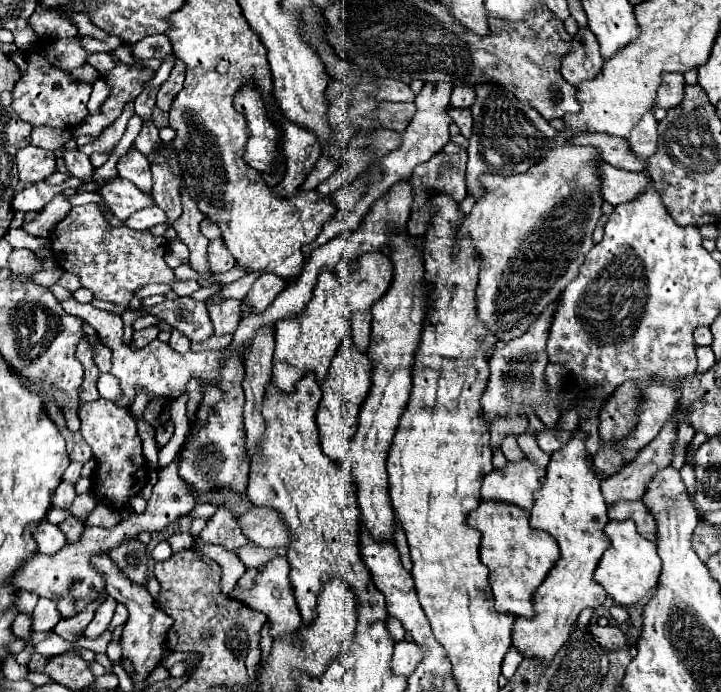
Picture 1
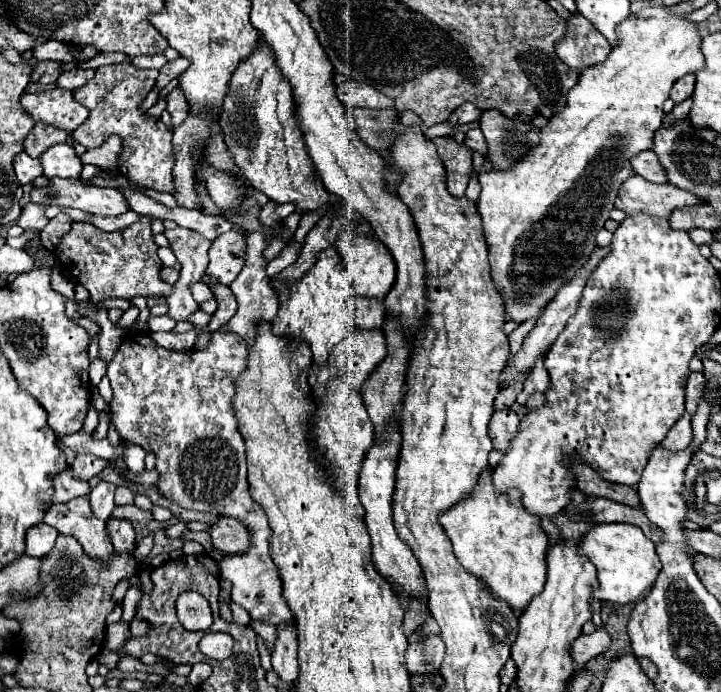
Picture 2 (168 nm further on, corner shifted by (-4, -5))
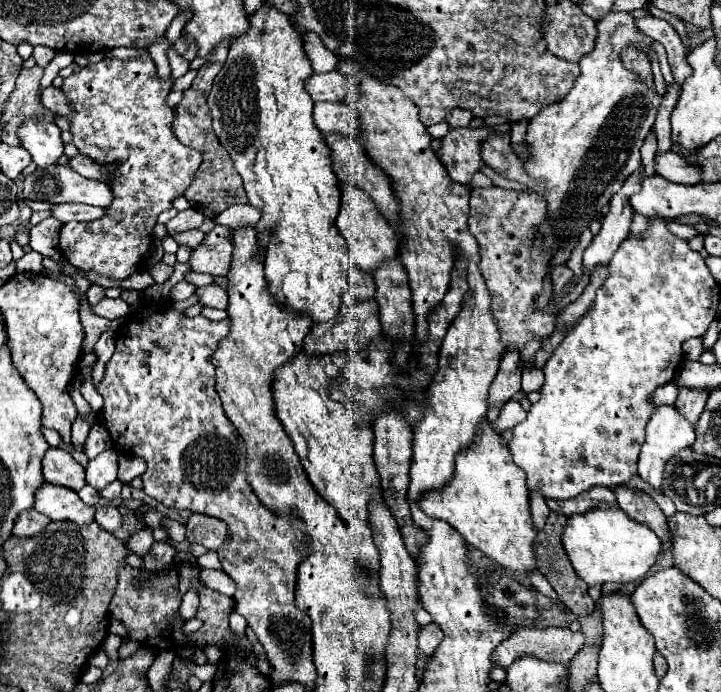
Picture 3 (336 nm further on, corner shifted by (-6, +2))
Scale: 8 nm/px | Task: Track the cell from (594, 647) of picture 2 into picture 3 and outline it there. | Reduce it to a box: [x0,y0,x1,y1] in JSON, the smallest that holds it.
[492,628,586,668]

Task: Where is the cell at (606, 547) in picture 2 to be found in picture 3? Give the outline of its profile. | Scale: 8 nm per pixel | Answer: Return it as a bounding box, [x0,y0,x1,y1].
[564,504,662,586]

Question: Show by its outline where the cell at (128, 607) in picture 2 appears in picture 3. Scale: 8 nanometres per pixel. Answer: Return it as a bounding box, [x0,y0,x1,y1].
[102,634,124,660]

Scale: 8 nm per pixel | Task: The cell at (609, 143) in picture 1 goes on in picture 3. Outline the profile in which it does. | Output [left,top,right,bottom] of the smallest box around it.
[654,150,700,184]

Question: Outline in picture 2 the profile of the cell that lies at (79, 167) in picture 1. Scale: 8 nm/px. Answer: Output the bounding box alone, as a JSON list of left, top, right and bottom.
[40,143,82,177]

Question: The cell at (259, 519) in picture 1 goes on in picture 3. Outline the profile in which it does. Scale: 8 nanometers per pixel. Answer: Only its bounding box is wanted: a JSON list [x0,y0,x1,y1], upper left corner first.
[186,514,228,550]

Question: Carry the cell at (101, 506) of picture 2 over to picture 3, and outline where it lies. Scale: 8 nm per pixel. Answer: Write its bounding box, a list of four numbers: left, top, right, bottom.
[78,484,102,506]

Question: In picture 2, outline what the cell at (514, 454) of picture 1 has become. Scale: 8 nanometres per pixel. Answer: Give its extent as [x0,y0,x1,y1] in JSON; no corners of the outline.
[490,409,520,451]

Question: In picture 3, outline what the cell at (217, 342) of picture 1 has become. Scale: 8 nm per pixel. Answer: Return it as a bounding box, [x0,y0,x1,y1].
[172,282,196,300]

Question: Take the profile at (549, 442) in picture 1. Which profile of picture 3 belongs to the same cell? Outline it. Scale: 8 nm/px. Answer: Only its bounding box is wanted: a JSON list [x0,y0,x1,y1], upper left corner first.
[612,486,670,550]

